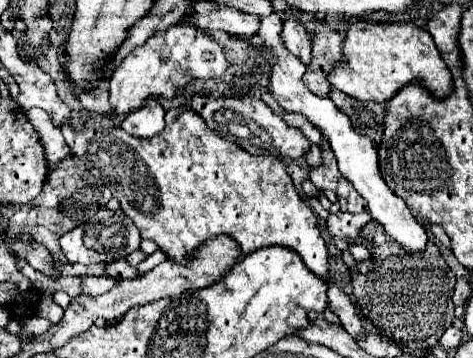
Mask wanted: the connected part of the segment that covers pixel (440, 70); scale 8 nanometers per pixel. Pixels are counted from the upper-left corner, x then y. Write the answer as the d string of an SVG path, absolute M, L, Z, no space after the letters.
M355 19L347 31L341 61L331 69L329 83L361 101L385 103L397 89L411 81L423 81L435 97L451 93L451 71L447 69L433 37L413 23L377 23Z

